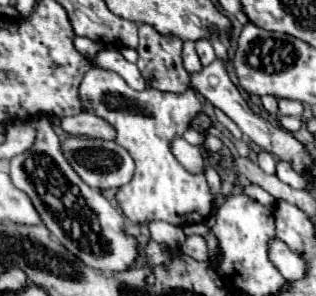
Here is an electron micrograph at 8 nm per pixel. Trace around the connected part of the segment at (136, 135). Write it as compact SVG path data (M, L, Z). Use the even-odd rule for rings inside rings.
M90 68L80 84L80 102L86 112L96 114L116 130L116 144L126 148L136 162L134 178L116 192L118 206L130 222L162 220L174 226L206 222L214 200L206 176L184 170L170 148L172 138L190 130L192 120L202 112L202 102L194 90L186 90L184 94L154 88L136 92L116 72Z

